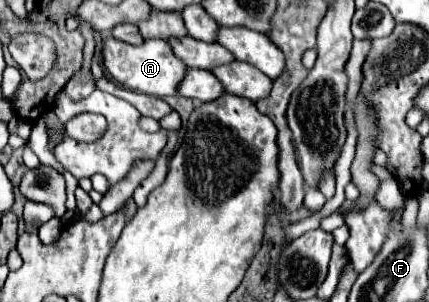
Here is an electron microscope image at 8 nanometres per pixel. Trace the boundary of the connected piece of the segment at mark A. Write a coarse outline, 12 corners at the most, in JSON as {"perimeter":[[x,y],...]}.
{"perimeter":[[103,41],[107,73],[127,89],[175,95],[187,65],[167,41]]}

